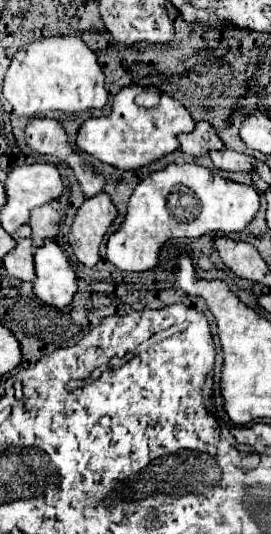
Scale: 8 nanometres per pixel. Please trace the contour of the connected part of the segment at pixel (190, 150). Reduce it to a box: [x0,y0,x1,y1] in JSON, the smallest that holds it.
[179,122,223,156]

